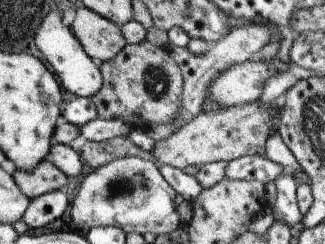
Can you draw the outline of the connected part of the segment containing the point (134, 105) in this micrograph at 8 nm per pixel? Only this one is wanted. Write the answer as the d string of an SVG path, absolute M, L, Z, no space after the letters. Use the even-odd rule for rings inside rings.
M146 39L136 44L127 44L113 59L100 66L102 88L91 98L102 120L121 118L133 128L145 125L168 124L180 114L181 73L179 64L171 57L167 47L159 47ZM165 75L177 77L177 95L165 93Z

